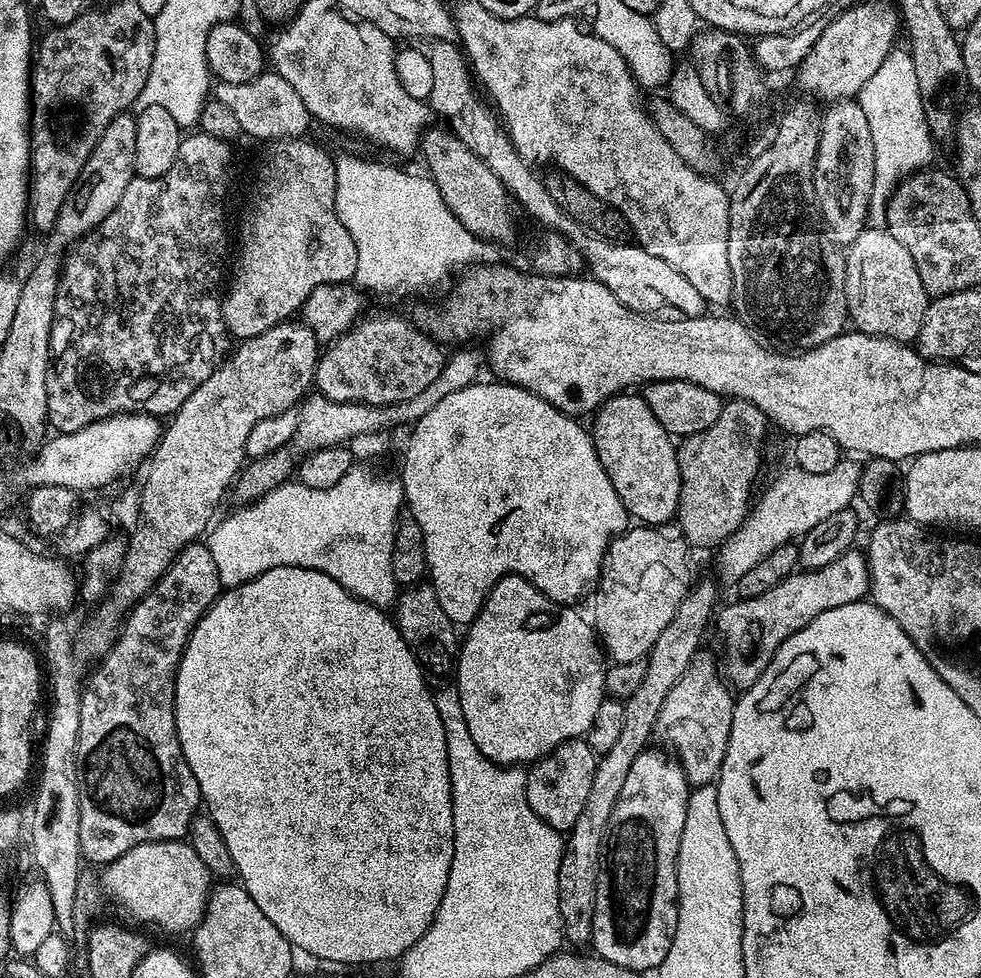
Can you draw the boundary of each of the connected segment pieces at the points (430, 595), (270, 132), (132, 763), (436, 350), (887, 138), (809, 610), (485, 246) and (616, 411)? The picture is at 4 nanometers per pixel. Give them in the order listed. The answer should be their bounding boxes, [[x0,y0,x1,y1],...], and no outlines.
[[394,582,458,676],[214,70,310,141],[76,542,222,866],[315,312,445,405],[858,50,937,228],[714,550,869,690],[335,156,501,296],[590,395,680,526]]

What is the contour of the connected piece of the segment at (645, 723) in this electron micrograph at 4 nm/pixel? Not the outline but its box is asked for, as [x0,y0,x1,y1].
[558,579,717,945]

